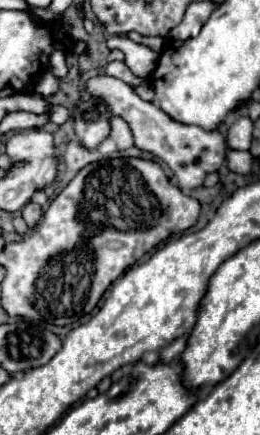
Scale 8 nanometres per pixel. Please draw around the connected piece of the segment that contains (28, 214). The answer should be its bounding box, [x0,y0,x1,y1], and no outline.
[23,202,43,228]

